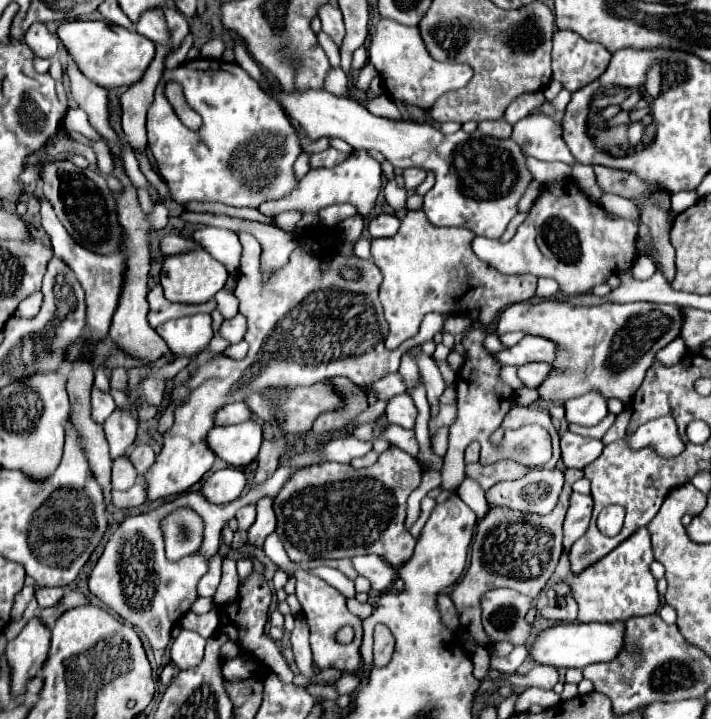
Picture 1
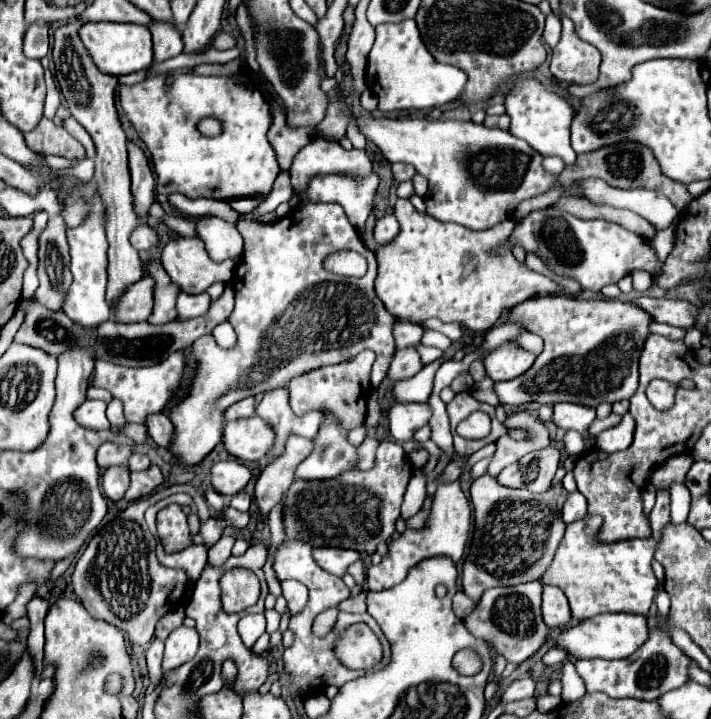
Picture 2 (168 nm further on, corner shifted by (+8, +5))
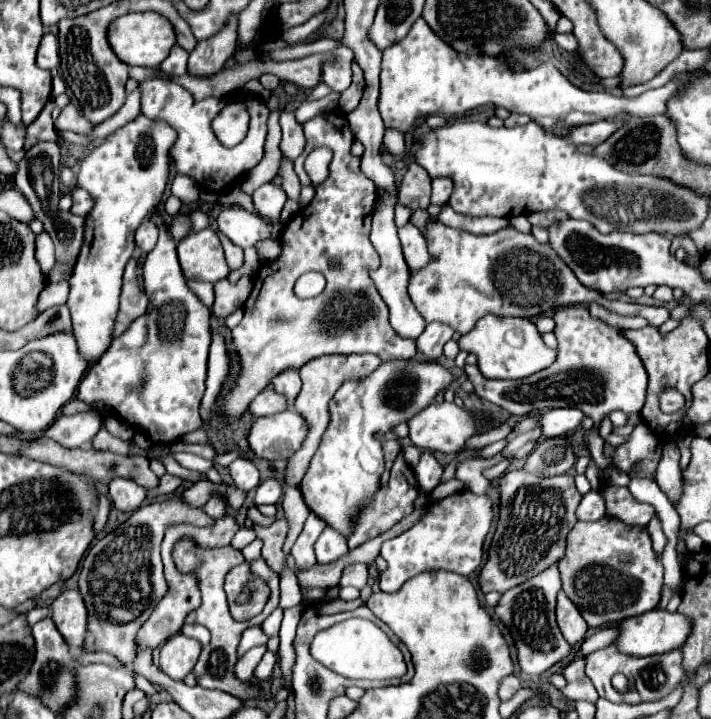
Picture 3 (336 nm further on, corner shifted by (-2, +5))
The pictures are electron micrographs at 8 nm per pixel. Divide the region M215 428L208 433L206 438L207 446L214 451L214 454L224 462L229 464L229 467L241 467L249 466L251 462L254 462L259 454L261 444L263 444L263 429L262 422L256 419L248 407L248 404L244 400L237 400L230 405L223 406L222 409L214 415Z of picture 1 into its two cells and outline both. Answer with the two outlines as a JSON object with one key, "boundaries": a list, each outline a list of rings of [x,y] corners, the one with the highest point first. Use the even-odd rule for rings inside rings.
{"boundaries":[[[[237,400],[218,410],[214,415],[214,422],[218,426],[228,426],[241,424],[241,422],[247,422],[253,418],[255,417],[248,404],[244,400]]],[[[256,418],[247,422],[241,422],[241,424],[228,426],[215,425],[215,428],[208,433],[206,438],[207,446],[214,451],[218,458],[227,462],[229,467],[244,468],[249,466],[258,457],[261,444],[263,444],[262,427],[262,422]]]]}

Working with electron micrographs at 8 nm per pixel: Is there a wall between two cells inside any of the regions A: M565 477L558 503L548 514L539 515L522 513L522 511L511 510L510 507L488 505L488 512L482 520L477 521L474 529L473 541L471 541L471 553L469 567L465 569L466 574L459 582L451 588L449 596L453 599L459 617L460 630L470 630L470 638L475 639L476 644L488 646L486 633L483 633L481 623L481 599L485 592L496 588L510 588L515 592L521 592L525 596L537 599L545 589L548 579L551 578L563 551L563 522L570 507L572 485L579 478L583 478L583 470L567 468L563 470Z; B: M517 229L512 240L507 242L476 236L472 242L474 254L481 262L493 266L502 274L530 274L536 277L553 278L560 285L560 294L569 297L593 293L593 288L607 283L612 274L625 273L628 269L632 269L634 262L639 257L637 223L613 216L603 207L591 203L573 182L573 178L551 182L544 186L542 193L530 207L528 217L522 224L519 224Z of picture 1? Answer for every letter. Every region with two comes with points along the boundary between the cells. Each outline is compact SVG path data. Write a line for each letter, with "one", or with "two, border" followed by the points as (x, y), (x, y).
A: one
B: one

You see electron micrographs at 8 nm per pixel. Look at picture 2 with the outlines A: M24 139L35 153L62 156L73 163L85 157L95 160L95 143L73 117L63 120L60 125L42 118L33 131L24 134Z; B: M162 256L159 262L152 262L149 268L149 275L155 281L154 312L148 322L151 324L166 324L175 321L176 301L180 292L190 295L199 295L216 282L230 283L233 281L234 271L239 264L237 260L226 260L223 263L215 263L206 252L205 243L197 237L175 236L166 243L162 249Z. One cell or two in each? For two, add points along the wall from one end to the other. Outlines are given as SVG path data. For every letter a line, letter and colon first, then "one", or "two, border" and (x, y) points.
A: two, border (60, 124), (81, 144), (87, 156)
B: two, border (160, 263), (163, 270), (180, 291)

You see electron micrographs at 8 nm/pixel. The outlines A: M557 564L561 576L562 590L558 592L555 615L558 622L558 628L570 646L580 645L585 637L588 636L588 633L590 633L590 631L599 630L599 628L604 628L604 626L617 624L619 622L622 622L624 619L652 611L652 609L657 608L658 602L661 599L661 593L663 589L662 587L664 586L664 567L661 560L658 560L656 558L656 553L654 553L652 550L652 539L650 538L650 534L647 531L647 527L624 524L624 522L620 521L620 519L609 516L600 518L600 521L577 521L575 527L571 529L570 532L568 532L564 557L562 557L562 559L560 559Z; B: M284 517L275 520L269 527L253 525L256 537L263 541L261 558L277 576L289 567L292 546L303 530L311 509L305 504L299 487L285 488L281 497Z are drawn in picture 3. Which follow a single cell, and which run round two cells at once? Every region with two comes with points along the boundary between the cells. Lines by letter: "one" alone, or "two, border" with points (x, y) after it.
A: two, border (562, 589), (577, 610), (590, 630)
B: two, border (283, 518), (287, 521), (288, 531), (282, 545), (282, 550), (288, 555)

